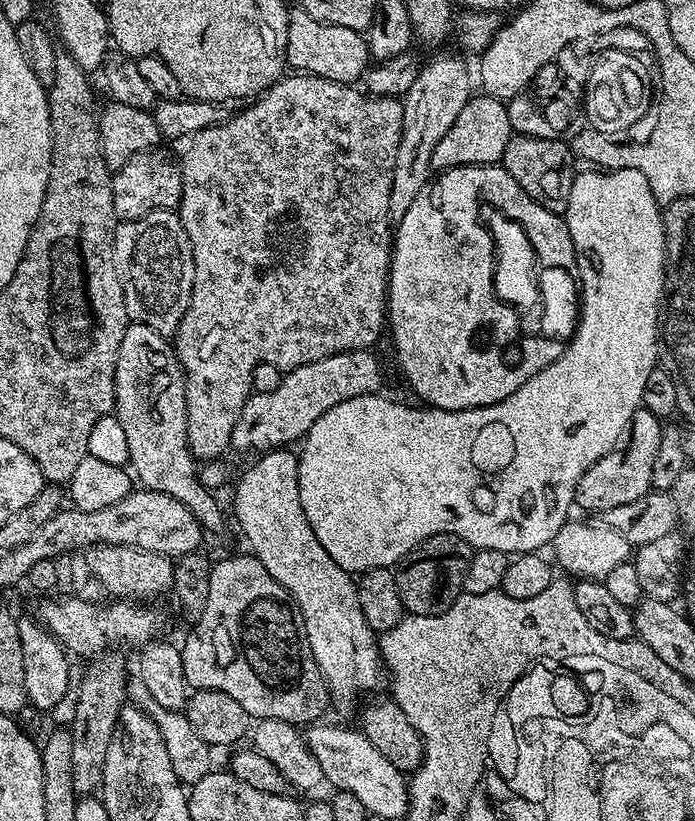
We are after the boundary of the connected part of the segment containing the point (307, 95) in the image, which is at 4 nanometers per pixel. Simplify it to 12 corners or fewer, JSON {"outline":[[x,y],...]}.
{"outline":[[288,74],[192,136],[178,355],[372,346],[413,133]]}

